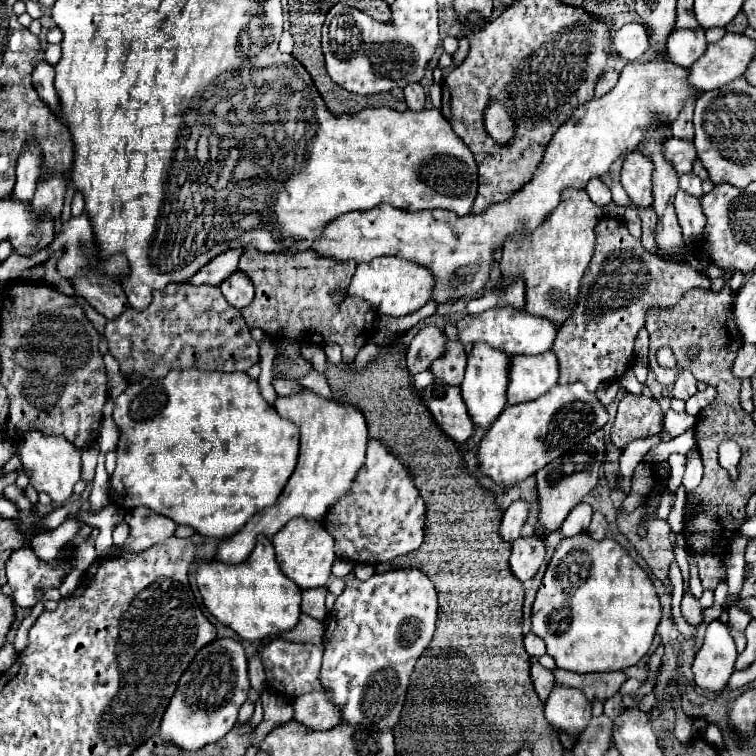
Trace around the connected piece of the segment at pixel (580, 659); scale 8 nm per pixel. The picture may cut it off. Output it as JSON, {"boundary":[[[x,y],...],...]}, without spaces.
{"boundary":[[[579,533],[563,539],[547,565],[531,611],[531,631],[545,641],[547,655],[555,659],[559,669],[573,673],[623,671],[637,665],[649,651],[659,619],[661,605],[647,571],[641,569],[617,541],[595,541],[587,533]]]}

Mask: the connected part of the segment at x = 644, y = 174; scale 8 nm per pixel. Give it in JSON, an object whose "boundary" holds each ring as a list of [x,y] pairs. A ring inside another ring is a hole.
{"boundary":[[[633,151],[625,155],[621,169],[621,185],[627,191],[627,195],[637,203],[637,207],[649,207],[653,203],[653,195],[651,195],[653,169],[655,165],[651,157],[643,155],[641,151]]]}

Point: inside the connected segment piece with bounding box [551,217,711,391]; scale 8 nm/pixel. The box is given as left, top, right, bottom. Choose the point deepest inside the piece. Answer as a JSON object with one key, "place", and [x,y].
{"place":[623,281]}

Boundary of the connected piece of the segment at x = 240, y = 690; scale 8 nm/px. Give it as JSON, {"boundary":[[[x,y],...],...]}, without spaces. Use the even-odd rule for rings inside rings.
{"boundary":[[[219,637],[205,645],[181,675],[159,727],[159,737],[177,745],[181,751],[199,751],[219,741],[233,729],[241,705],[249,697],[247,657],[243,645],[229,637]]]}

